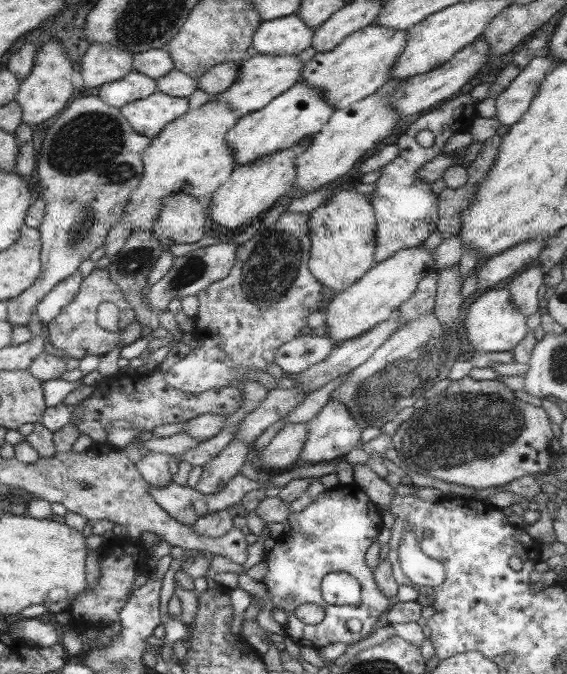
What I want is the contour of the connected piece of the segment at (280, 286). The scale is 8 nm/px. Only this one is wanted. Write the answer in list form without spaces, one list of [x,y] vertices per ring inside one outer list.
[[[284,211],[280,217],[279,222],[274,228],[273,226],[263,226],[258,230],[258,232],[248,241],[242,243],[238,249],[236,249],[236,258],[234,260],[233,268],[229,275],[226,275],[223,279],[211,282],[211,286],[201,290],[197,297],[199,299],[200,305],[198,313],[195,316],[194,320],[194,334],[192,335],[195,340],[198,342],[198,346],[192,349],[192,352],[189,352],[186,357],[178,361],[176,364],[172,365],[167,372],[167,383],[170,388],[179,388],[184,392],[190,393],[202,393],[204,391],[215,389],[215,388],[224,388],[231,386],[231,382],[234,379],[246,382],[252,380],[249,376],[239,374],[237,367],[244,367],[249,370],[258,369],[262,372],[267,370],[267,366],[272,363],[276,363],[276,354],[279,352],[279,348],[288,343],[292,339],[297,339],[298,330],[302,330],[306,326],[306,318],[316,312],[322,304],[322,284],[320,284],[319,279],[311,273],[310,270],[310,258],[311,258],[311,217],[308,212],[290,212]]]

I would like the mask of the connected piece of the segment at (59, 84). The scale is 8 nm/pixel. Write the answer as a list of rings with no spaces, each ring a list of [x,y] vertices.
[[[46,42],[46,46],[42,46],[42,50],[37,52],[32,72],[23,80],[19,94],[15,98],[24,110],[22,124],[38,125],[48,118],[56,118],[56,114],[66,108],[70,96],[74,94],[74,84],[70,80],[72,72],[74,70],[66,58],[66,52],[60,46]]]

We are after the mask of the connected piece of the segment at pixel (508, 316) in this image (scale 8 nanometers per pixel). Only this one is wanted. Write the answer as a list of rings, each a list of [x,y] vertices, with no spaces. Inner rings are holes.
[[[508,288],[489,289],[479,296],[468,308],[468,315],[463,321],[468,340],[478,352],[510,352],[526,336],[528,324],[524,314],[512,302]]]

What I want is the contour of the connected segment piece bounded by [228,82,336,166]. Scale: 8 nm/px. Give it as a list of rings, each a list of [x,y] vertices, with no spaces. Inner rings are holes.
[[[306,82],[296,83],[290,90],[271,100],[267,107],[239,118],[238,123],[228,133],[228,139],[236,152],[237,166],[250,164],[262,156],[292,148],[304,137],[319,134],[329,123],[335,110],[335,106],[324,96],[324,92],[320,92],[320,88],[312,88],[312,84]]]

